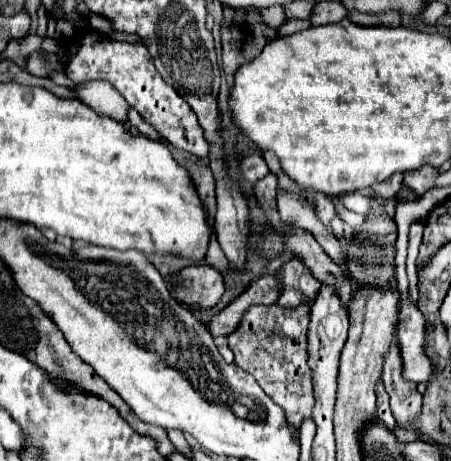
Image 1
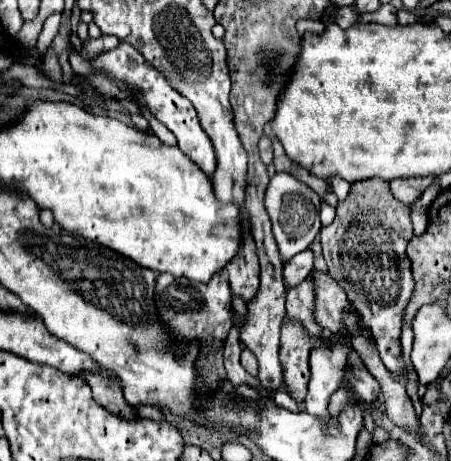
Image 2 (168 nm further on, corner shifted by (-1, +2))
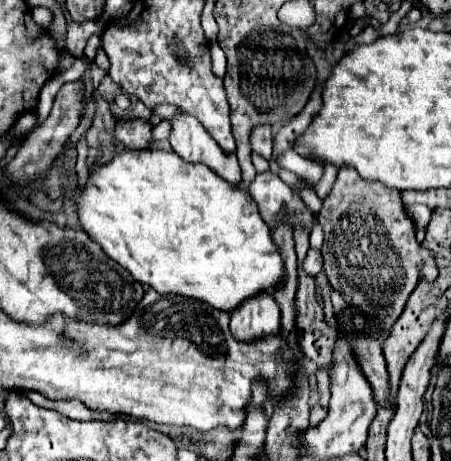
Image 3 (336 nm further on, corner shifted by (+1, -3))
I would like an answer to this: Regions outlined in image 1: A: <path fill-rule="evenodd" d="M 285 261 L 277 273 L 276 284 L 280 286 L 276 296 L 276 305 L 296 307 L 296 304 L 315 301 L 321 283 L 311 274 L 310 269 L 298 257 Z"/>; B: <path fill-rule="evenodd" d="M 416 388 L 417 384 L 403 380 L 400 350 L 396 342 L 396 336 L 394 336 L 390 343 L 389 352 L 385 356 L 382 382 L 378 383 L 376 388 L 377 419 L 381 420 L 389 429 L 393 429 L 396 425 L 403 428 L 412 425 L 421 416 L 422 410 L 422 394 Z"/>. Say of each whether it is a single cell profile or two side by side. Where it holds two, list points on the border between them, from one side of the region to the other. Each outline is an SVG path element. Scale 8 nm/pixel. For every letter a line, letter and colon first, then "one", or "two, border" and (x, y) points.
A: one
B: two, border (382, 382), (383, 389), (389, 399), (391, 414), (397, 424)

